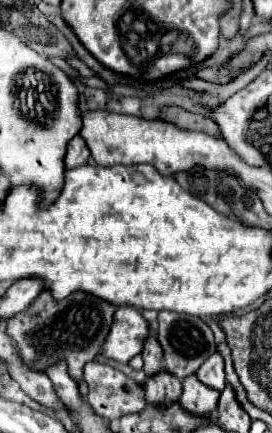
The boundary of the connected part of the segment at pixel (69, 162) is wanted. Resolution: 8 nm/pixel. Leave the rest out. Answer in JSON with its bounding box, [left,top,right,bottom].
[63,136,91,170]

